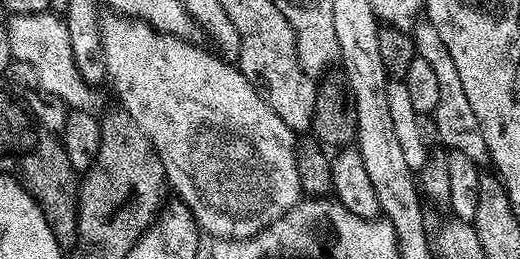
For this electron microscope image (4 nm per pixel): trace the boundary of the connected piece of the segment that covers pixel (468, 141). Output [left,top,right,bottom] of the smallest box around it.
[411,21,490,165]

